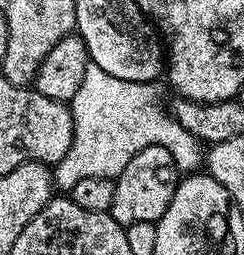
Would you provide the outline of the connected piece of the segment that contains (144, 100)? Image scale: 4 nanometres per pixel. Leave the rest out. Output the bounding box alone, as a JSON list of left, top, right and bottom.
[52,63,207,192]

